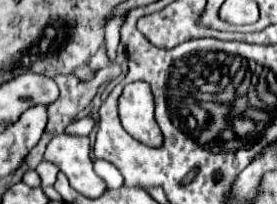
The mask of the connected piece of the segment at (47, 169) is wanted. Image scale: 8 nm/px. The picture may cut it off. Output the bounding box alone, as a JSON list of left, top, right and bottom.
[36,161,58,187]

